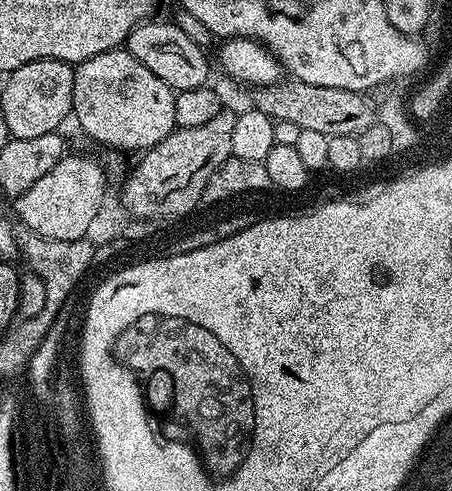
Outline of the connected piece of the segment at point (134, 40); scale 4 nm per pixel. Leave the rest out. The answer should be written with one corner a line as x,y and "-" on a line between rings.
152,18
138,24
127,35
125,51
133,54
141,66
153,70
153,74
157,74
157,78
161,78
161,82
165,82
165,86
169,86
174,93
204,87
212,75
211,64
207,61
208,49
190,39
174,22
167,21
166,24
159,19

